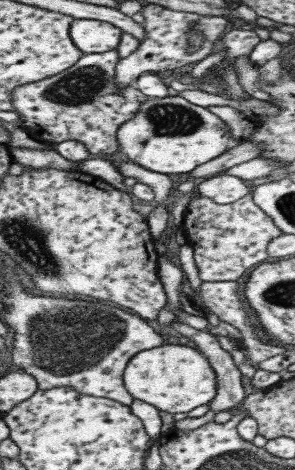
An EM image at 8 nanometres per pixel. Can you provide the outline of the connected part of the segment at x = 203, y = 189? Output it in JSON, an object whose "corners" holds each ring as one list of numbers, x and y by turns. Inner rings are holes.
{"corners":[[220,174,206,178,202,182,196,182,194,188,198,191,199,197,208,198,222,205,244,198,250,193,250,189,251,186,241,178]]}

